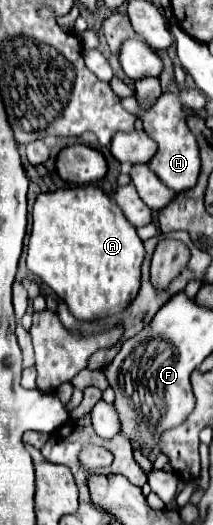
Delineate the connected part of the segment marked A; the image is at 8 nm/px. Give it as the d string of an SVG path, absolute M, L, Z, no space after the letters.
M95 186L39 194L33 206L27 266L63 298L77 320L101 320L123 312L141 286L145 248L121 208Z

